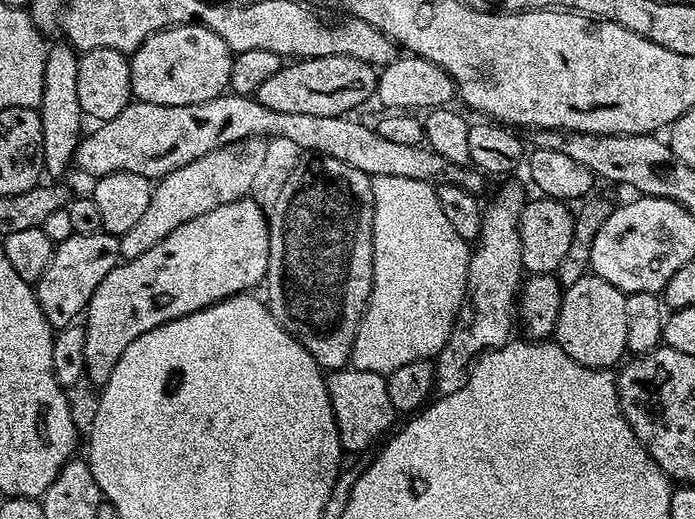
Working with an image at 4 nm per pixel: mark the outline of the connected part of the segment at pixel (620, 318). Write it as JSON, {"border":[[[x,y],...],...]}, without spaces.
{"border":[[[601,276],[578,277],[569,288],[567,285],[563,289],[560,297],[554,342],[582,366],[597,370],[615,369],[625,359],[628,346],[625,293]]]}

